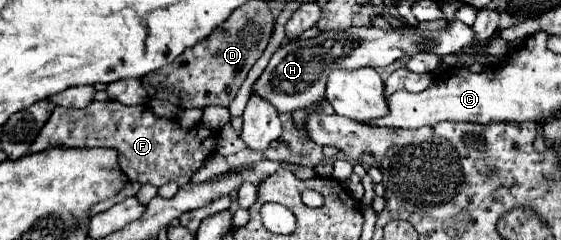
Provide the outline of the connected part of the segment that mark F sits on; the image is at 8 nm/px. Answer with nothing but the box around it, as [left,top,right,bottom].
[31,101,217,187]

